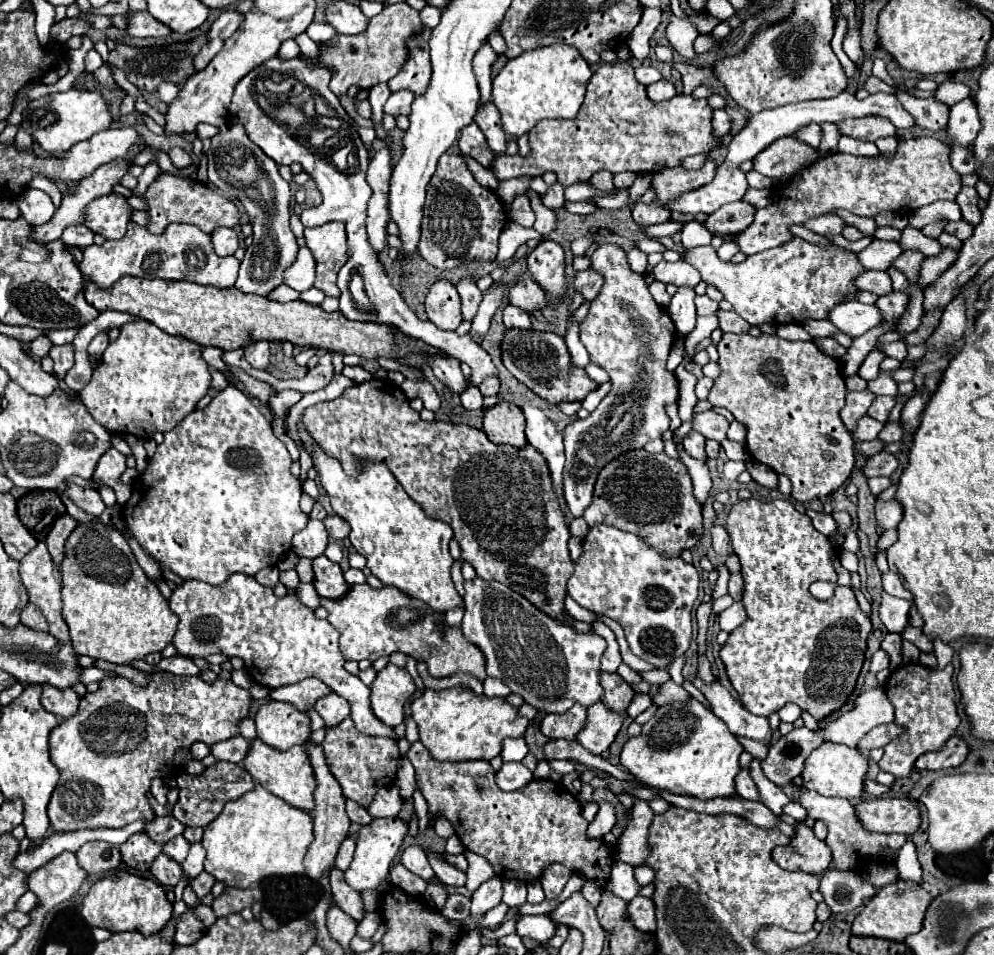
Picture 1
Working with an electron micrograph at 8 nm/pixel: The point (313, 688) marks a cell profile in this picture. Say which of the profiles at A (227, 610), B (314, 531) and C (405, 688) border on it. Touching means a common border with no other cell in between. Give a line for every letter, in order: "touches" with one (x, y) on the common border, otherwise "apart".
A: touches (303, 680)
B: apart
C: apart

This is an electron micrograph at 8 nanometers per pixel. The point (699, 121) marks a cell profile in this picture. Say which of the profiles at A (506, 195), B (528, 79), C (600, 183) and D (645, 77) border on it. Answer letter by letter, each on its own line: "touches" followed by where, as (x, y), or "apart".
A: touches (516, 177)
B: touches (569, 118)
C: touches (600, 170)
D: touches (636, 79)

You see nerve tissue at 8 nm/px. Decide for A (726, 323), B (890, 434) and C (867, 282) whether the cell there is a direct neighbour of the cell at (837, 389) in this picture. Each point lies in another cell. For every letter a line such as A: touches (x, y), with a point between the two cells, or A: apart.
A: touches (735, 332)
B: apart
C: apart

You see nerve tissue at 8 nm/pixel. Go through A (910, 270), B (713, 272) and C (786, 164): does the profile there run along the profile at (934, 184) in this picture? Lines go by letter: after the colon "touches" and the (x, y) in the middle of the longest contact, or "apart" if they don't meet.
A: apart
B: touches (771, 248)
C: touches (803, 169)

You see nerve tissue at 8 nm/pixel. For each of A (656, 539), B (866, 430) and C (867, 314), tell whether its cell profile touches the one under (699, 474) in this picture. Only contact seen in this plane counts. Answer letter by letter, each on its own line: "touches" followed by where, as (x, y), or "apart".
A: touches (692, 482)
B: apart
C: apart

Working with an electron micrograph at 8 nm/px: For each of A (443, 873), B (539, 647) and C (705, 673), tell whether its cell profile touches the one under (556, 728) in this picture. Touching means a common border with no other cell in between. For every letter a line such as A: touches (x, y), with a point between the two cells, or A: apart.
A: apart
B: touches (569, 708)
C: apart

